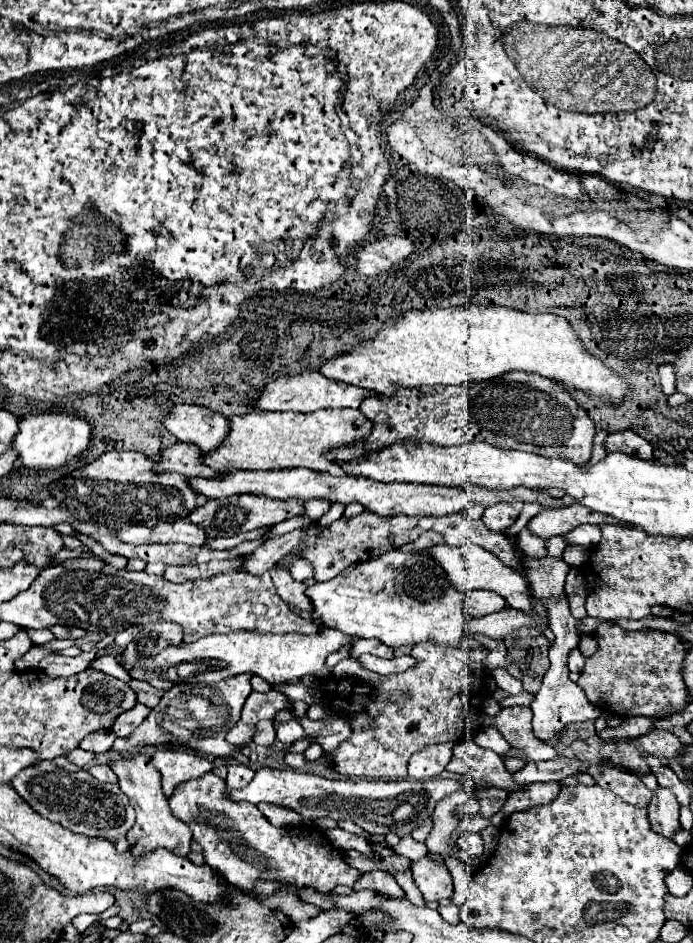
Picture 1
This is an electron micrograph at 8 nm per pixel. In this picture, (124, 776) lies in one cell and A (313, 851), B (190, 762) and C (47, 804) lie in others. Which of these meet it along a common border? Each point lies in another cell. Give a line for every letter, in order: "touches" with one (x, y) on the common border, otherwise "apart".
A: touches (179, 819)
B: touches (161, 777)
C: touches (130, 805)

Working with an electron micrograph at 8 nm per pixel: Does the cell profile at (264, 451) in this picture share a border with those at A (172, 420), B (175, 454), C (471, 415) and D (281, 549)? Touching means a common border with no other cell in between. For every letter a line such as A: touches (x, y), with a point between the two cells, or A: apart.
A: touches (221, 441)
B: touches (206, 464)
C: touches (369, 420)
D: apart

